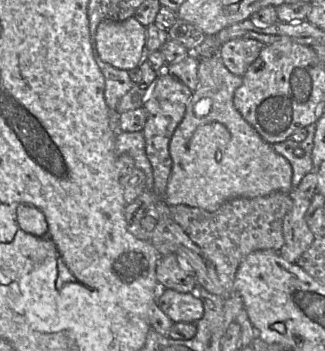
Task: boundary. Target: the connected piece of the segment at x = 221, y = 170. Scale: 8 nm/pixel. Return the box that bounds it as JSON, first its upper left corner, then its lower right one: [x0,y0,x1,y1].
[164,50,293,212]

